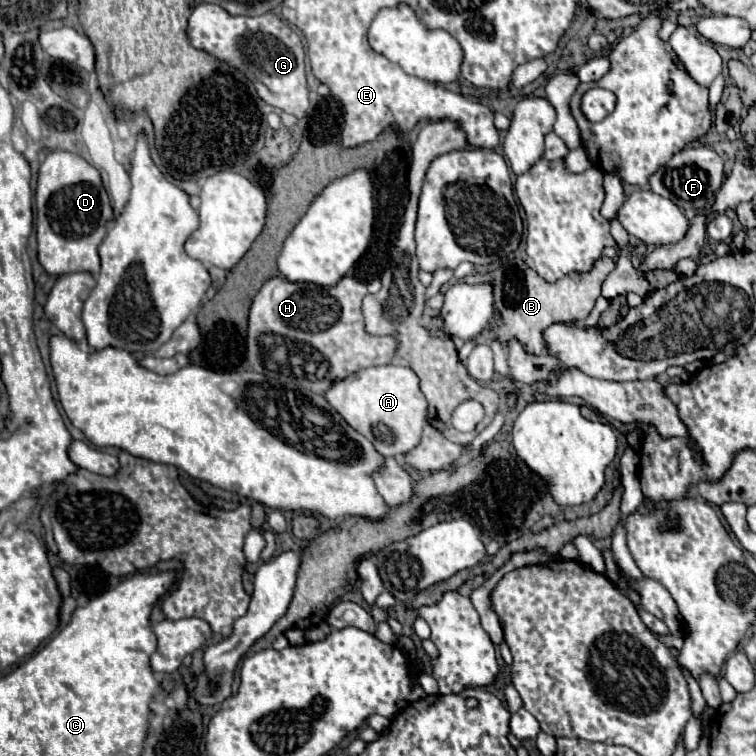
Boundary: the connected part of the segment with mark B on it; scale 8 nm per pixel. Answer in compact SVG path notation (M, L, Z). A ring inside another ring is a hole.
M599 258L593 264L593 270L589 272L573 272L571 276L561 278L555 284L547 284L543 278L537 276L531 268L527 268L525 262L513 260L505 262L493 276L493 294L495 294L495 304L493 304L493 320L491 322L491 332L495 338L505 344L509 340L521 342L525 352L529 354L543 354L545 352L545 342L543 342L543 330L549 328L555 322L573 322L573 324L583 324L583 320L589 316L591 308L595 306L595 300L601 296L601 284L607 278L607 274L615 268L615 262L611 258Z

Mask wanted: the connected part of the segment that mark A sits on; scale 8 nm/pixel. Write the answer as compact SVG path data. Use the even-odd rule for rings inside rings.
M373 366L335 382L325 400L345 418L345 422L363 434L383 456L407 454L421 440L421 430L427 424L427 400L421 394L419 378L405 366Z

